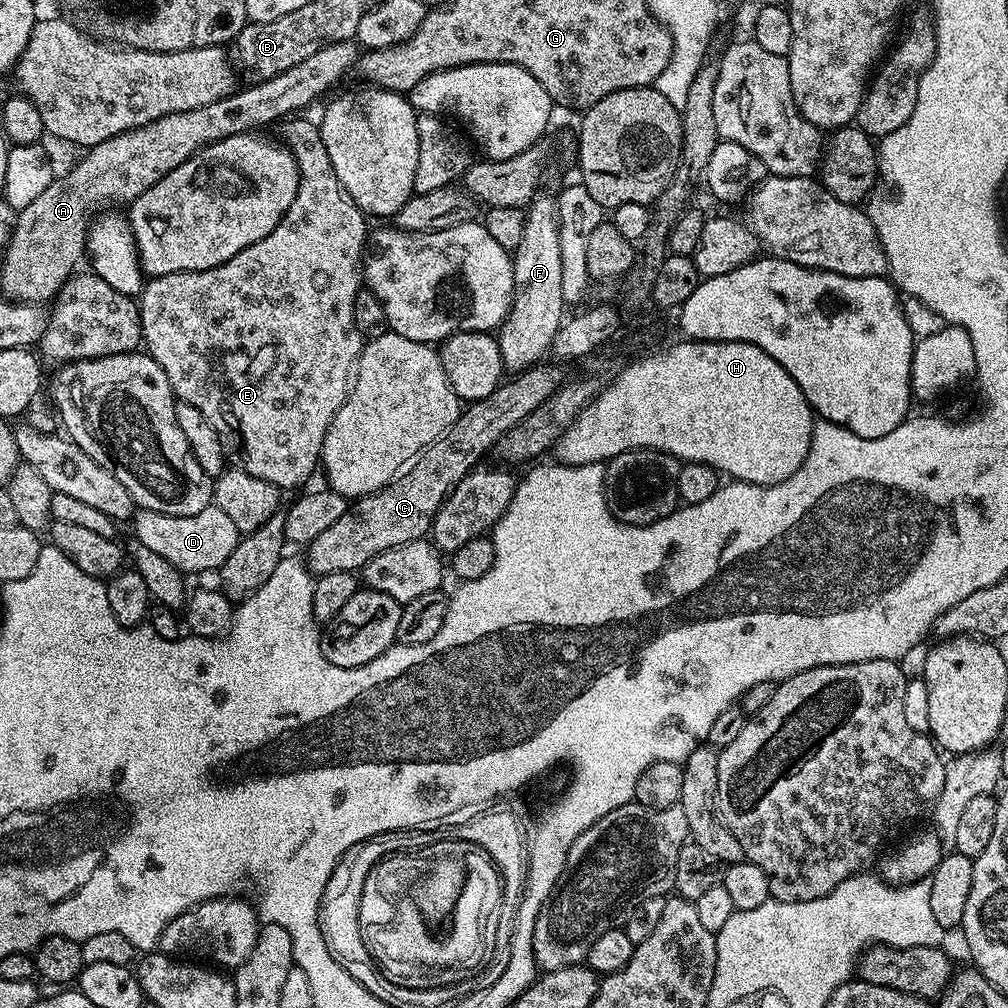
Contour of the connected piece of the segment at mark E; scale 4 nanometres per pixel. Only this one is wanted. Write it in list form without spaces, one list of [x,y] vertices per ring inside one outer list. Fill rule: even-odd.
[[[292,118],[283,125],[283,143],[294,154],[300,171],[300,185],[294,202],[290,202],[290,210],[254,246],[246,246],[234,258],[230,258],[222,266],[211,268],[205,272],[179,272],[149,279],[140,295],[140,326],[148,355],[152,356],[166,374],[173,395],[181,402],[195,406],[206,415],[206,420],[217,430],[220,441],[227,453],[237,452],[239,467],[249,472],[254,478],[262,478],[276,485],[281,490],[296,488],[303,480],[312,476],[321,463],[320,451],[324,448],[326,430],[330,422],[344,405],[350,391],[350,381],[354,376],[356,360],[364,349],[366,339],[355,325],[355,296],[362,289],[362,257],[370,235],[369,221],[366,213],[344,193],[343,186],[338,182],[338,174],[334,174],[334,166],[330,166],[330,154],[326,154],[326,146],[322,146],[319,127],[304,118]]]

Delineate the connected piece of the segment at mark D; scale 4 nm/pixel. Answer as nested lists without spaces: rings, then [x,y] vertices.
[[[209,506],[206,510],[198,510],[198,514],[193,516],[167,516],[146,508],[137,511],[130,527],[136,531],[133,532],[134,538],[138,542],[142,542],[142,546],[154,550],[154,554],[162,554],[162,558],[166,558],[176,569],[185,574],[204,572],[207,568],[212,568],[212,570],[221,568],[226,562],[226,558],[230,558],[230,554],[234,554],[234,546],[238,546],[242,535],[238,526],[234,526],[234,522],[230,522],[226,513],[215,506]]]

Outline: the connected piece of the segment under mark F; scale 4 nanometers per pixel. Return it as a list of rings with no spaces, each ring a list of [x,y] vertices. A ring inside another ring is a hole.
[[[537,195],[526,209],[526,230],[522,242],[511,253],[514,270],[514,294],[508,317],[498,329],[505,369],[523,370],[535,366],[549,355],[554,334],[566,319],[562,294],[562,249],[559,241],[559,206],[557,197]]]

